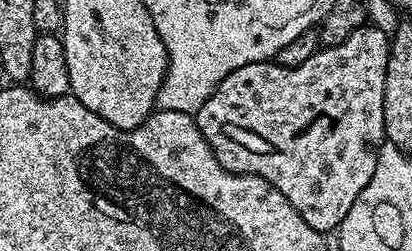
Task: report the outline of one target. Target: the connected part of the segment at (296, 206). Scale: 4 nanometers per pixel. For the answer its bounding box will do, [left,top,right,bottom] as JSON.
[194,26,389,234]

